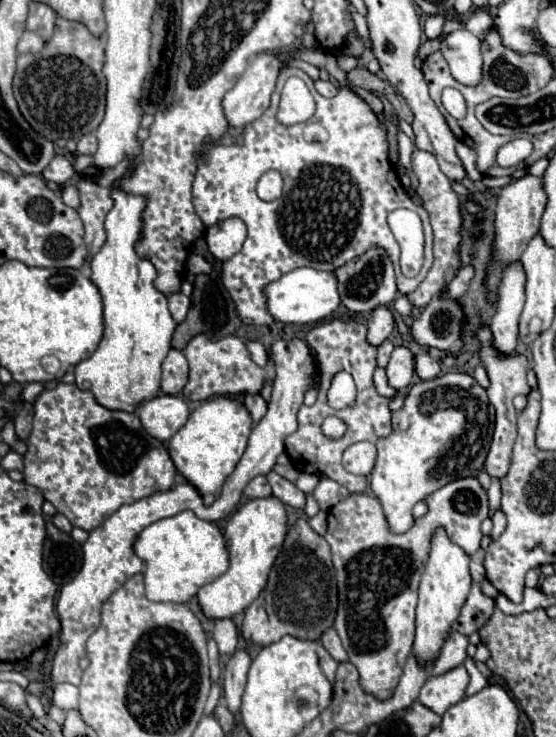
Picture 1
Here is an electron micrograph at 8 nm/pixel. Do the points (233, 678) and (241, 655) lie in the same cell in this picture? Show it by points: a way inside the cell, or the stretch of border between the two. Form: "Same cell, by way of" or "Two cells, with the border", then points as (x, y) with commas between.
Same cell, by way of (237, 668)

